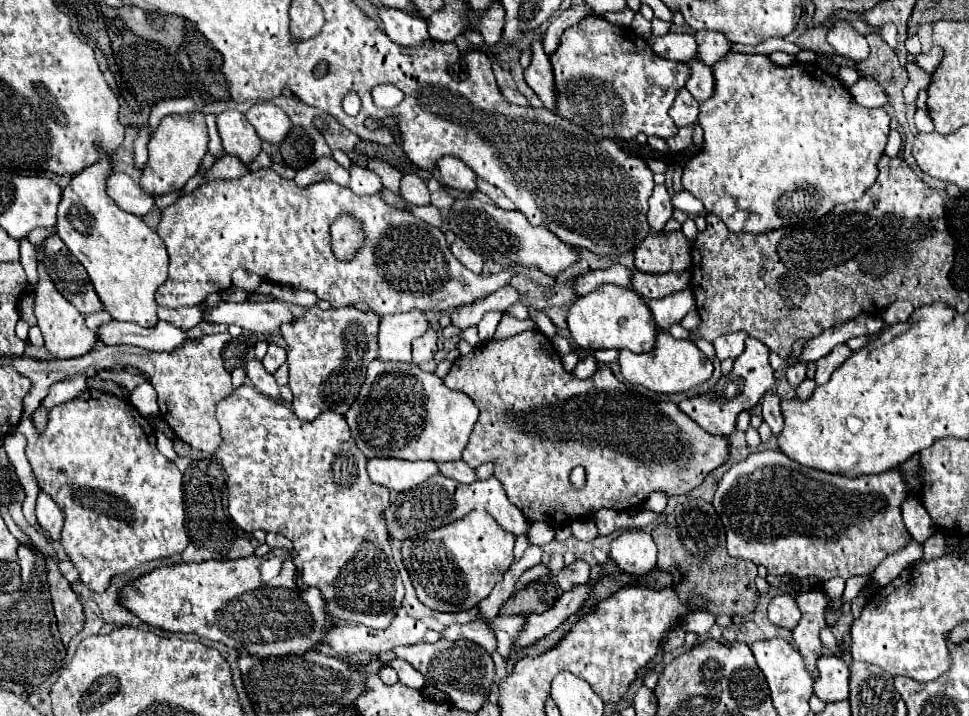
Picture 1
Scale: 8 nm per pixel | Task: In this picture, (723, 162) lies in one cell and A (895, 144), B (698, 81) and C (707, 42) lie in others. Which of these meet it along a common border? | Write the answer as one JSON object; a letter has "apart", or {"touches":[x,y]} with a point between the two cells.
{"A":{"touches":[886,141]},"B":{"touches":[714,86]},"C":{"touches":[721,58]}}

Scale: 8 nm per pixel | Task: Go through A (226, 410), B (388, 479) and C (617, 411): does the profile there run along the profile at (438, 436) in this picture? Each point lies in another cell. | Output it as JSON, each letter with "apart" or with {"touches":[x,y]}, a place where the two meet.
{"A":{"touches":[353,438]},"B":{"touches":[405,459]},"C":{"touches":[473,403]}}

